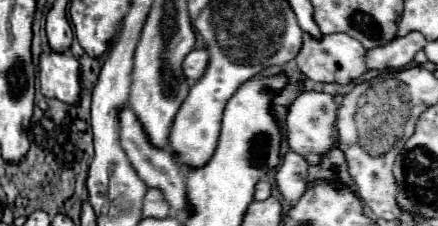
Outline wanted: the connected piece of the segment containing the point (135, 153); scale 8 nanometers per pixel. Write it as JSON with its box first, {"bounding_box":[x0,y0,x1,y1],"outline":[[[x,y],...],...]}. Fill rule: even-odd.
{"bounding_box":[120,108,186,210],"outline":[[[124,108],[120,112],[120,144],[132,164],[132,168],[136,170],[136,174],[144,180],[144,184],[148,188],[158,188],[162,190],[164,198],[168,200],[168,204],[172,206],[172,210],[186,210],[186,186],[184,186],[184,172],[182,168],[174,162],[174,158],[170,156],[168,150],[156,150],[156,146],[148,146],[148,138],[144,138],[144,130],[140,130],[140,120],[136,118],[136,114],[132,114],[130,108]]]}

